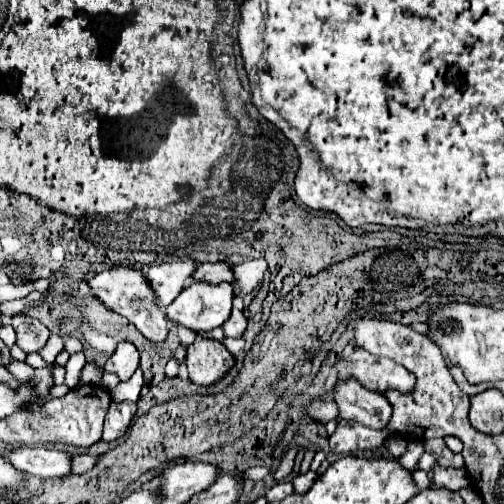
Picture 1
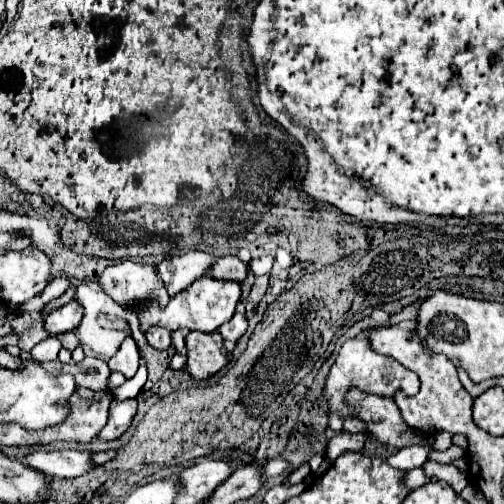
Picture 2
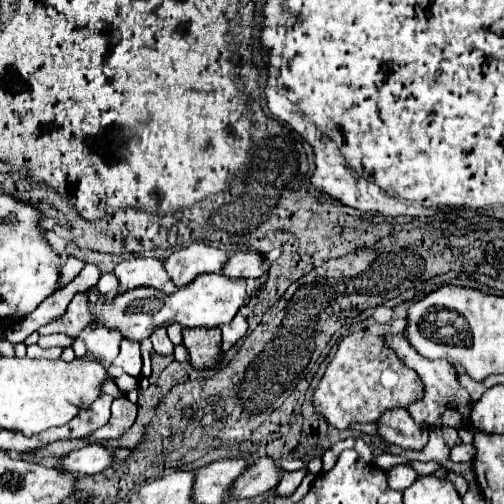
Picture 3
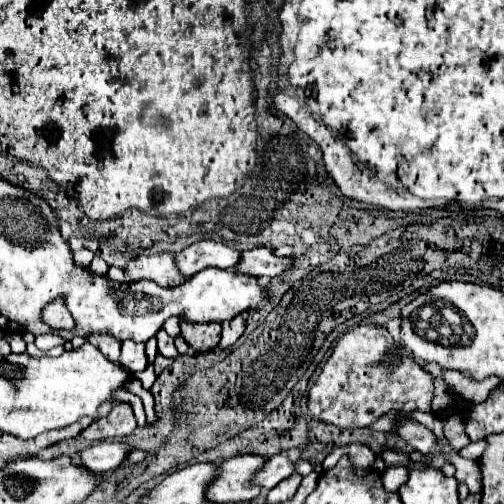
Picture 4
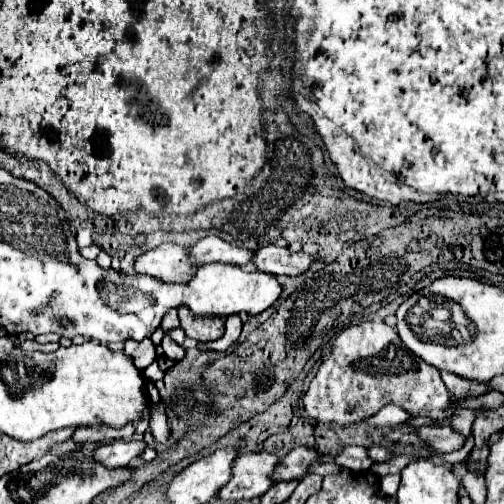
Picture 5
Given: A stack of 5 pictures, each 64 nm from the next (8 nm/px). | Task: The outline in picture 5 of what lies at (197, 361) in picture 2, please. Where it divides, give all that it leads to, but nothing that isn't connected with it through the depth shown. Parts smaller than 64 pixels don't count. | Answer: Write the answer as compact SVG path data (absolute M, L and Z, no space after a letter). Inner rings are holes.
M178 308L180 328L186 332L188 338L196 342L210 342L224 334L224 320L222 318L196 318L188 312L188 308Z

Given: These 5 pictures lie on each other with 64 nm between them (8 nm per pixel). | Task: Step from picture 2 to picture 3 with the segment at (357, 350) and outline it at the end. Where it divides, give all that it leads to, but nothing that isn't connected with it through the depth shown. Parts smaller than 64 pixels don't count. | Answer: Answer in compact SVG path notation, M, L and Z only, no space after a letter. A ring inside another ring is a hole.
M358 330L338 344L336 356L328 364L314 392L314 408L324 414L330 426L346 430L350 422L378 420L388 408L406 408L420 400L422 394L424 384L420 376L384 346L382 336L372 336L366 330Z

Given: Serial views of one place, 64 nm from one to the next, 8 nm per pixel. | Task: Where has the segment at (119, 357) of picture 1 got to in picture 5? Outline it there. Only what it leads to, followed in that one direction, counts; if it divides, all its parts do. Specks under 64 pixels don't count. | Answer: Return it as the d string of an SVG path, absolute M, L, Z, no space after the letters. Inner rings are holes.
M148 338L142 342L126 340L124 342L124 354L130 356L132 362L136 364L136 368L140 368L140 370L144 370L148 364L152 364L156 360L156 348Z

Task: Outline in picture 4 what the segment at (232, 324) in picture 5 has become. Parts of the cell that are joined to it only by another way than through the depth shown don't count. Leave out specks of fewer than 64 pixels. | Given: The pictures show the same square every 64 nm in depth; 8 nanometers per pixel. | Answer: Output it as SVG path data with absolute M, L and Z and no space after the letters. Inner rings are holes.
M240 314L234 320L224 322L222 324L222 342L218 344L218 350L224 350L224 348L230 348L232 344L236 344L238 338L242 336L244 328L246 328L246 322L244 322L244 318Z

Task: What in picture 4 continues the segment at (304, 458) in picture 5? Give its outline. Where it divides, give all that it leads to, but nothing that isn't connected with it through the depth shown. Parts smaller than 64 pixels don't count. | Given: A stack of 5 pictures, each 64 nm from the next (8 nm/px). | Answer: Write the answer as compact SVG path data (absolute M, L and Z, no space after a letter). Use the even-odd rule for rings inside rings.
M278 454L278 456L270 456L264 464L264 468L260 470L260 474L256 474L254 484L260 486L262 490L272 490L278 482L282 482L288 474L294 472L292 462L286 458L286 454Z

